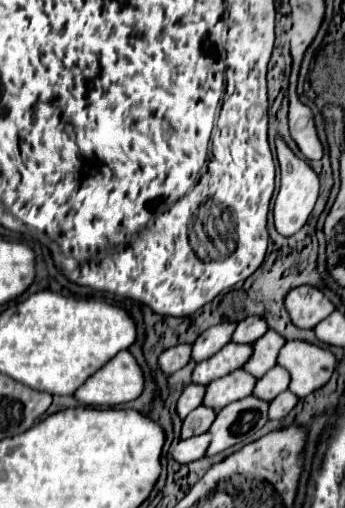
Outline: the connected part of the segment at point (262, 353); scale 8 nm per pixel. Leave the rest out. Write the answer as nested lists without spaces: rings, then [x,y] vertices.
[[[266,331],[260,339],[256,339],[256,343],[252,343],[252,359],[244,363],[242,371],[256,375],[256,379],[262,377],[268,369],[276,365],[276,355],[284,343],[286,339],[280,337],[276,331]]]

